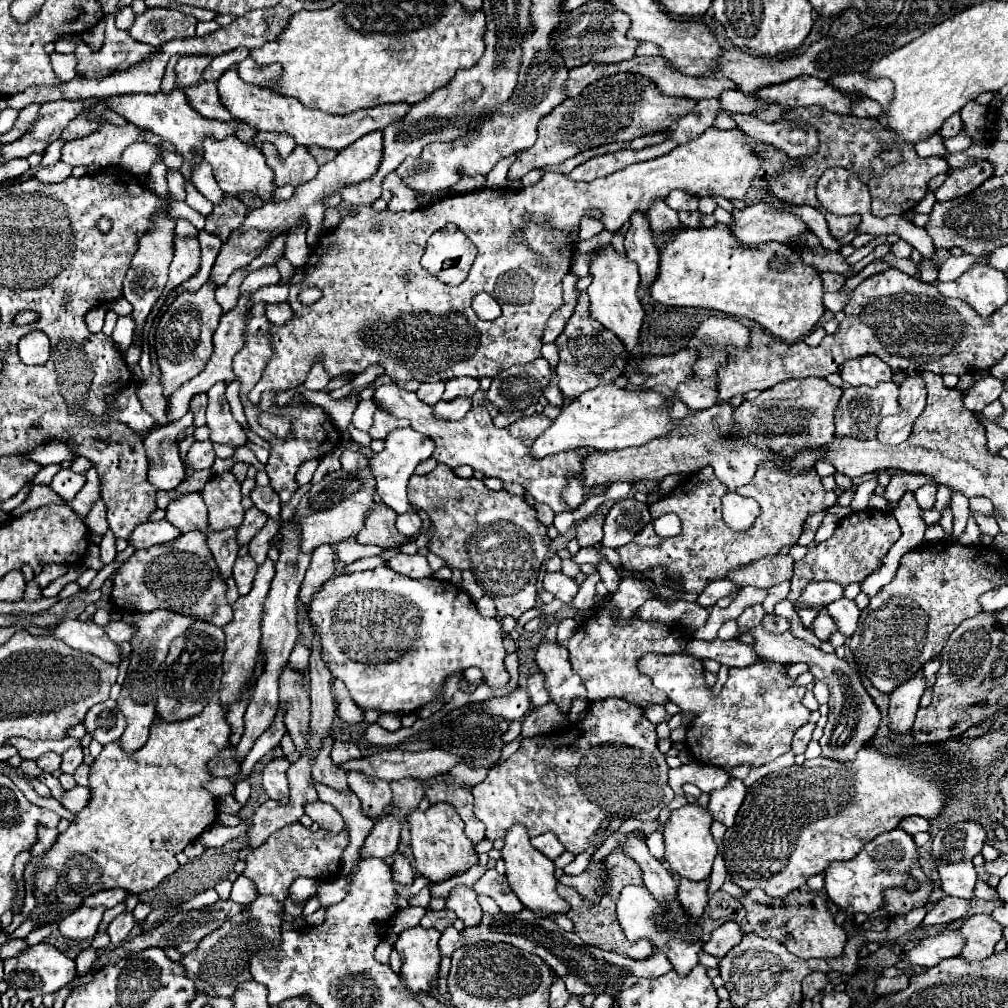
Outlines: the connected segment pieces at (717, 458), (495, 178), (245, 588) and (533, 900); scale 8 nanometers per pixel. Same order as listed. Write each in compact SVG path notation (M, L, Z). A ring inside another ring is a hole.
M719 403L705 411L687 415L685 419L681 419L681 427L677 427L677 431L671 431L661 439L653 439L653 443L645 443L645 447L627 447L625 451L589 451L581 465L583 479L579 481L575 477L569 477L569 483L565 485L565 505L571 511L579 509L579 505L585 503L589 487L597 487L597 483L637 483L641 479L661 481L671 473L693 475L707 463L715 469L717 479L725 483L729 491L747 485L755 475L757 465L765 459L773 459L773 455L753 445L739 445L725 437L723 433L727 433L733 427L731 413L733 407L729 403Z
M509 155L507 159L501 159L501 165L495 165L495 169L487 175L487 187L507 187L507 171L513 159L515 155Z
M251 555L237 557L237 561L233 565L233 579L235 579L237 587L239 587L239 595L245 595L245 593L251 591L255 573L257 573L257 563L253 561Z
M513 825L505 835L505 847L501 849L503 861L507 865L507 879L519 901L525 909L531 909L537 917L551 917L551 915L565 915L569 911L569 903L559 897L557 879L555 879L555 865L543 853L531 847L527 831L523 825Z

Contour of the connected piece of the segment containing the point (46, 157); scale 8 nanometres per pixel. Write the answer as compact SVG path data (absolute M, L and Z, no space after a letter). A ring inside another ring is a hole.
M53 141L47 149L45 149L45 153L43 153L43 159L41 159L41 165L43 167L47 167L47 165L53 165L53 163L57 163L59 159L61 159L61 147L65 145L65 141Z

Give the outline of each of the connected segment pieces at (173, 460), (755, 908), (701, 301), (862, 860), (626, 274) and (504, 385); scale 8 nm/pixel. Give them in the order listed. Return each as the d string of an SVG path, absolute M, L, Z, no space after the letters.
M191 411L175 423L169 423L167 427L155 427L145 437L145 451L151 461L149 465L149 481L157 489L175 489L181 481L185 481L185 461L179 455L179 441L177 435L191 427L193 417Z
M753 889L745 893L743 897L743 907L747 911L747 921L753 927L753 933L759 937L773 937L779 943L783 943L793 955L801 959L813 959L813 957L837 957L841 955L845 943L847 943L847 933L841 929L835 921L833 915L827 911L825 899L819 893L799 889L791 891L785 897L769 897L761 889Z
M717 223L715 227L681 227L673 231L669 239L663 243L661 261L659 261L659 275L649 287L651 297L669 307L703 307L723 311L733 317L747 317L757 321L765 327L773 337L779 337L787 343L803 339L815 323L821 319L823 307L823 285L821 277L813 267L805 265L791 247L783 243L759 243L759 245L739 245L737 239L731 235L727 225Z
M897 828L879 834L874 840L867 842L863 851L859 851L851 861L833 861L825 869L825 891L827 897L841 909L849 913L875 913L885 907L883 891L889 887L903 887L907 891L917 889L917 881L911 875L911 867L919 861L917 845L913 837Z
M611 243L597 245L593 251L589 251L589 275L593 277L591 285L587 287L587 295L591 299L591 317L599 321L605 329L613 331L627 351L631 351L637 345L637 333L641 329L645 311L637 297L639 287L639 273L637 265L629 261L625 255L619 255Z
M537 359L525 365L513 365L493 377L487 399L497 411L523 411L525 407L539 403L539 397L551 381L551 375L553 369L545 359Z

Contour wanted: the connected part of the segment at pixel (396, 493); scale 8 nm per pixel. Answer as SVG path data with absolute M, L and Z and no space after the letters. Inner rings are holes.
M411 427L407 429L393 429L387 437L385 437L385 449L381 453L375 453L369 459L369 469L371 475L375 479L375 489L379 493L379 497L385 501L385 505L389 505L397 515L405 513L411 509L409 501L407 501L407 481L409 477L415 473L415 467L429 459L431 453L435 449L435 443L431 439L427 439L425 435L413 431Z

